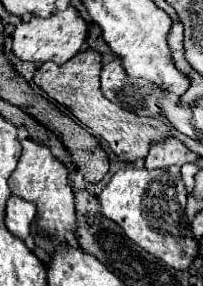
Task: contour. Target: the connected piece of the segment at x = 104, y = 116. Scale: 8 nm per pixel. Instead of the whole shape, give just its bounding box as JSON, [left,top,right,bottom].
[34,50,174,162]

